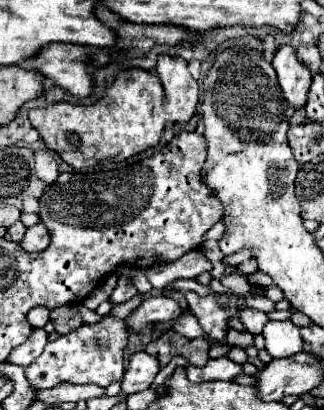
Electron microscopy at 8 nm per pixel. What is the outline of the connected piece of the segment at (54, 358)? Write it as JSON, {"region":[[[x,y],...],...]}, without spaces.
{"region":[[[106,317],[94,325],[82,325],[80,329],[74,329],[66,335],[60,335],[56,341],[48,341],[42,355],[34,359],[28,367],[24,367],[24,375],[32,389],[52,389],[60,383],[86,383],[86,385],[100,385],[108,387],[114,381],[122,381],[124,375],[124,347],[128,343],[128,327],[118,317]]]}

